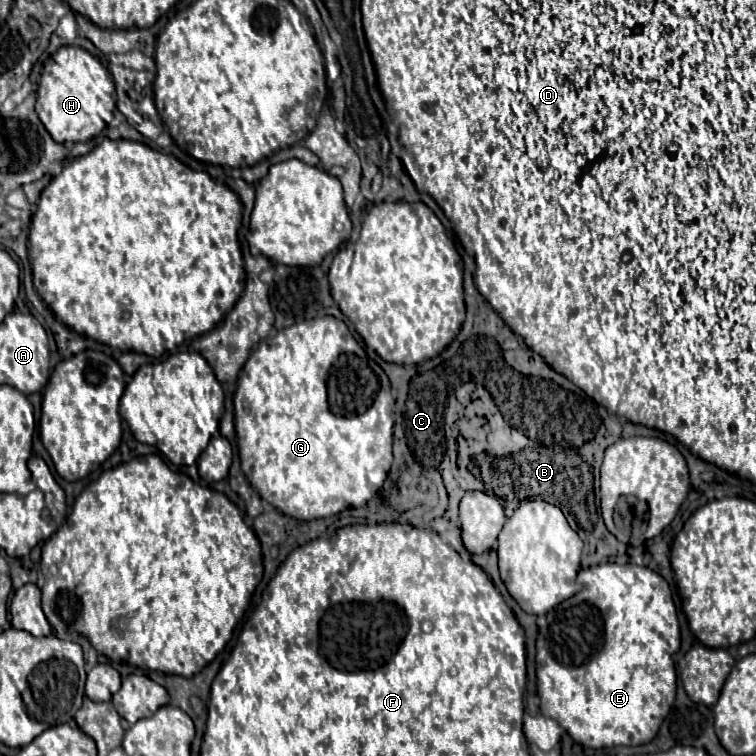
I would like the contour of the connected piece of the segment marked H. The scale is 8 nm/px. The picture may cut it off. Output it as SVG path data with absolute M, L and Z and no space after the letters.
M61 46L45 64L37 88L37 116L55 142L87 142L114 118L115 84L109 70L79 46Z

